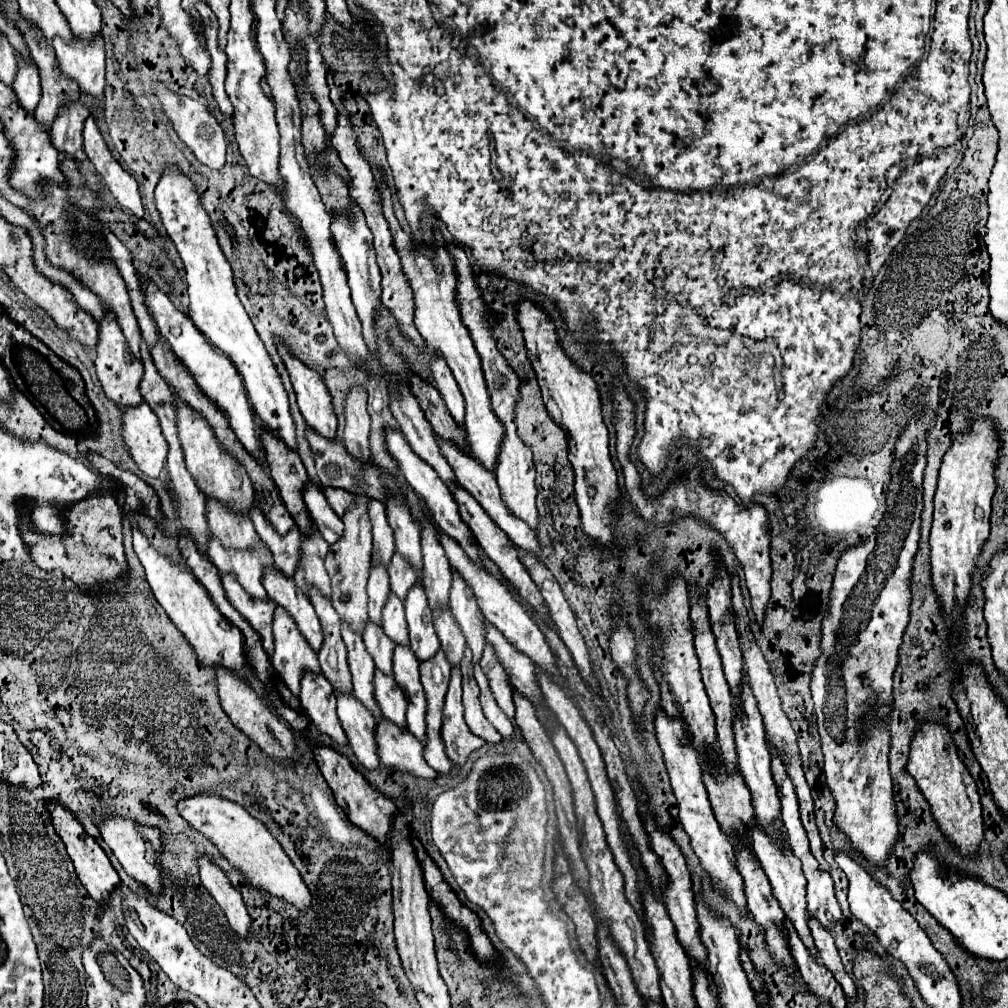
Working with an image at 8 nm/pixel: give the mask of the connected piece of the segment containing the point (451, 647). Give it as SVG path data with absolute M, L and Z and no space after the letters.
M449 608L447 612L439 612L439 616L433 618L435 618L435 632L441 640L441 650L445 652L451 666L459 666L465 656L465 640L463 634L459 632L459 626L455 624L455 620L451 620Z

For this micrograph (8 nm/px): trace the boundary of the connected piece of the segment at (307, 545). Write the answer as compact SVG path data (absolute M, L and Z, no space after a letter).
M319 532L315 536L303 536L303 562L299 564L299 572L293 576L295 584L303 594L309 594L309 588L317 588L327 598L331 596L329 576L325 572L323 560L329 550L329 544L321 538Z

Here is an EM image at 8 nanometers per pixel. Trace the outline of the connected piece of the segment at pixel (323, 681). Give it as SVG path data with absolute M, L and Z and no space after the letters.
M323 674L303 676L299 700L311 722L317 726L319 734L331 738L339 746L347 746L347 736L335 712L335 692Z

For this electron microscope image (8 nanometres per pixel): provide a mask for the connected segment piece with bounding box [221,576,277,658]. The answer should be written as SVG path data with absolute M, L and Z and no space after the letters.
M223 576L221 584L225 588L225 596L231 602L231 606L253 628L257 628L257 632L261 636L261 644L263 644L267 656L273 658L275 644L273 644L271 624L273 624L273 610L277 608L277 604L271 598L267 598L267 600L255 600L255 598L247 596L247 592L243 592L243 588L239 588L239 582L235 580L235 576Z

